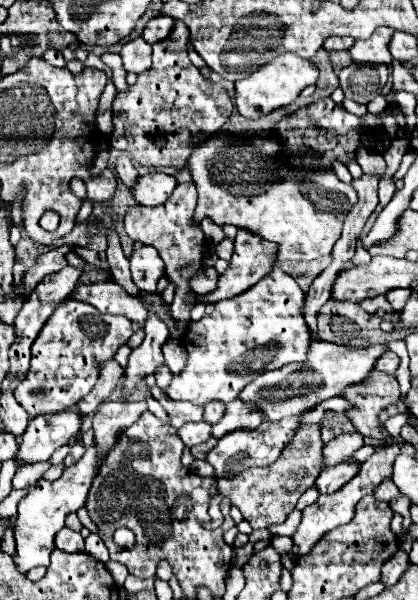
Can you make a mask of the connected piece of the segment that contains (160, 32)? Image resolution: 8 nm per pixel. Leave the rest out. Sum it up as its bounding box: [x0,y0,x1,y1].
[143,16,175,44]

